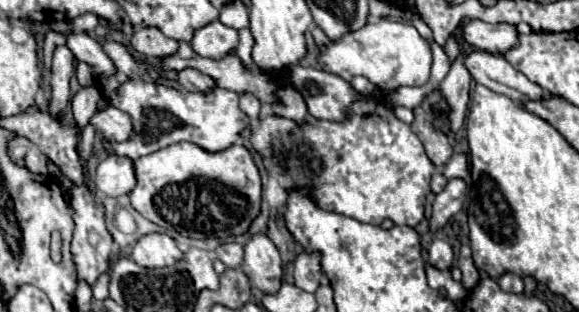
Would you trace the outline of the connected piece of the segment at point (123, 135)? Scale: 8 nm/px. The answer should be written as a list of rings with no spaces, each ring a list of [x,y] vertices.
[[[113,105],[103,107],[101,111],[95,111],[89,123],[99,131],[107,141],[125,141],[129,139],[129,131],[133,129],[129,123],[129,115],[119,111]]]

